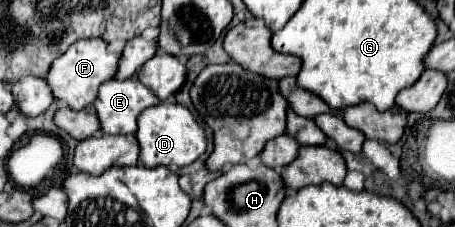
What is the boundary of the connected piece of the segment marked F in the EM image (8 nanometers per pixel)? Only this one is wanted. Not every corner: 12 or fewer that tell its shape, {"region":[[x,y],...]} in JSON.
{"region":[[102,38],[74,42],[46,82],[72,110],[92,104],[120,54]]}

